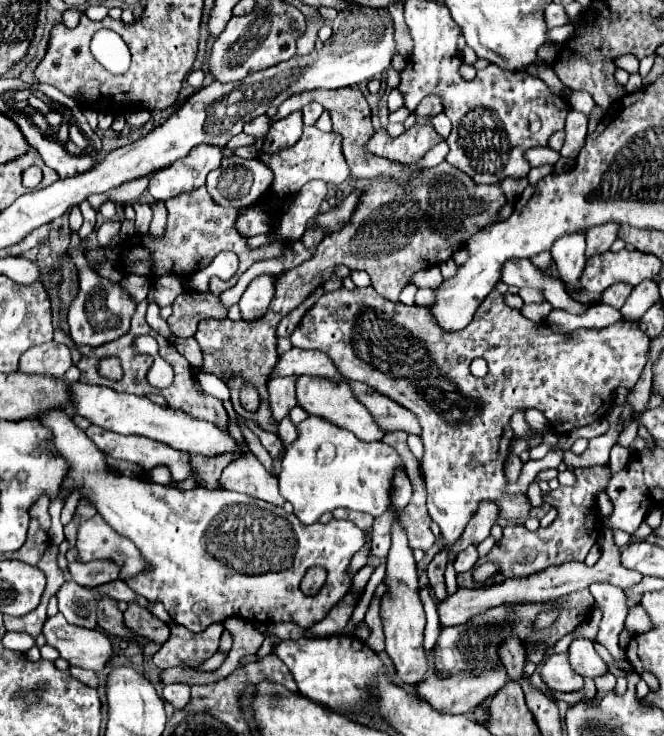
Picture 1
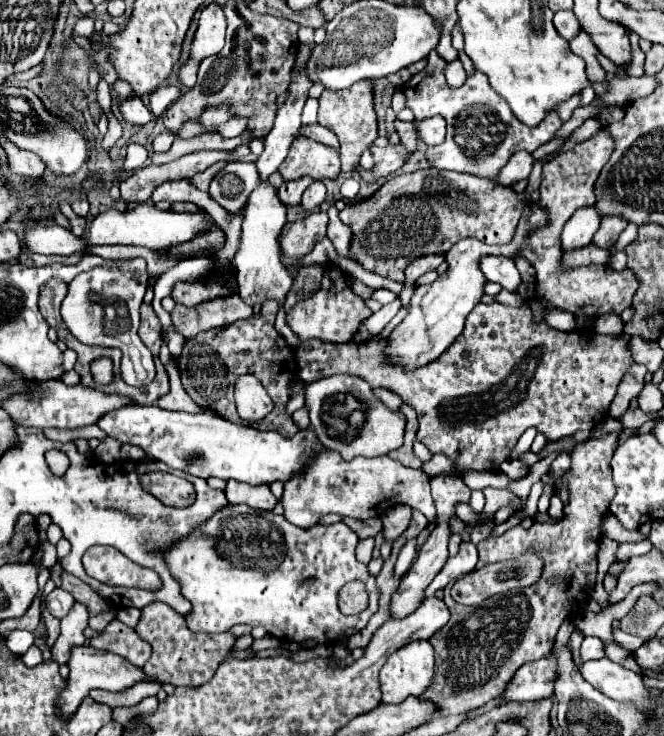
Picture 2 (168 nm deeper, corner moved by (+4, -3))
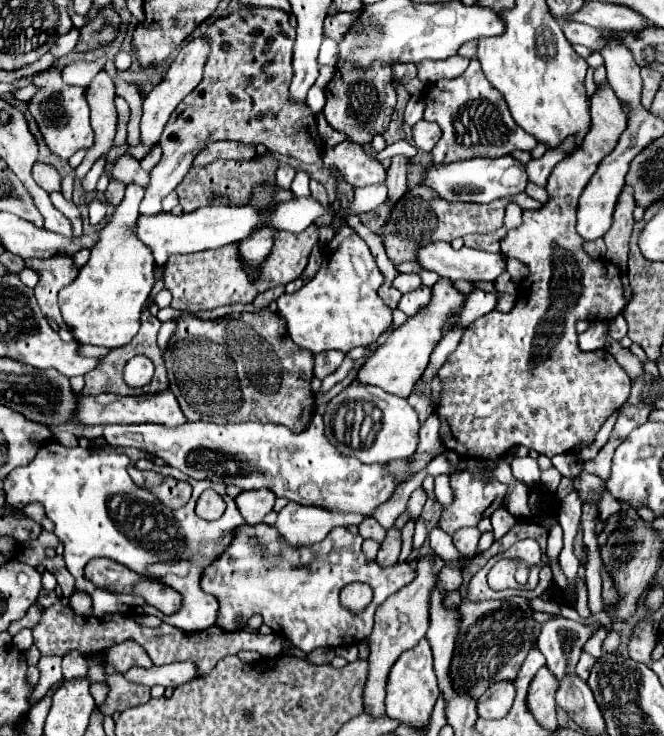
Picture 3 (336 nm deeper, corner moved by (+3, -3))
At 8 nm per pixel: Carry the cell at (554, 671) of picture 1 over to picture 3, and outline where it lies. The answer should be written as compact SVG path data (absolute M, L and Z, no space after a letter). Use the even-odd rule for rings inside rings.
M496 682L492 684L478 700L478 716L484 720L500 720L504 718L510 708L512 708L512 700L514 700L514 684L512 682Z

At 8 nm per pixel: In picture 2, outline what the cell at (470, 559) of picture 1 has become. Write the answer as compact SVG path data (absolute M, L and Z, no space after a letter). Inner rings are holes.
M463 542L459 548L459 554L449 558L443 570L435 576L435 580L429 584L425 590L424 600L435 594L438 590L443 590L451 580L457 580L469 572L475 570L477 564L477 548L473 542Z

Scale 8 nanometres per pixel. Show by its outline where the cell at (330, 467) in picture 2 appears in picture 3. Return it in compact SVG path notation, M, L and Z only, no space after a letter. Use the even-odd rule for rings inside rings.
M288 502L278 512L278 532L294 548L312 546L324 540L332 528L358 526L360 522L360 514L328 512L324 508L300 506L296 502Z

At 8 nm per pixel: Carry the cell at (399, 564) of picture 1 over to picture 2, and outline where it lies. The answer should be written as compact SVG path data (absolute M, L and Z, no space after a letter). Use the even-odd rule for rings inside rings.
M427 640L405 644L381 668L383 702L397 704L407 696L421 696L433 678L433 648Z

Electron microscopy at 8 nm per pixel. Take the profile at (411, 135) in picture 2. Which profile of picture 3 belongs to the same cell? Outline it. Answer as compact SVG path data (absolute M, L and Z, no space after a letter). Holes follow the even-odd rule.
M394 156L388 168L388 176L386 176L386 184L390 186L390 208L394 208L396 200L400 200L400 196L404 196L408 192L406 188L406 158L404 156Z

